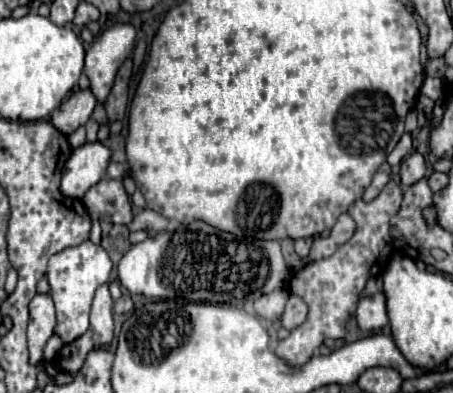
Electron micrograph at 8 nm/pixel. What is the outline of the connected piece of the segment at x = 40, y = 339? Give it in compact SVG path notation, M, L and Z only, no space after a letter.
M36 294L30 302L30 324L28 324L28 352L30 364L42 360L42 350L48 338L54 334L56 310L50 294Z

